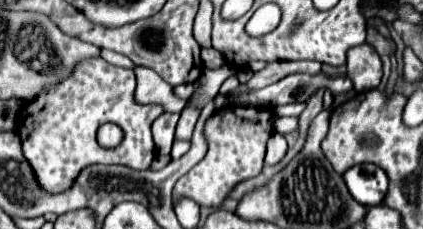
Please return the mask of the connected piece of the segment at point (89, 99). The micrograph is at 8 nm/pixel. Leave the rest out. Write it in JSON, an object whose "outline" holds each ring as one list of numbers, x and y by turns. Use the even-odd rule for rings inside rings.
{"outline":[[89,59,71,73,65,83,51,87,21,111,17,133,23,137,23,153,29,159,35,175,47,191,63,191,71,187,75,175,91,163,119,163,131,169,149,169,155,159,155,143,151,123,163,113,161,105,139,105,135,101,135,73,133,69,113,67,103,59],[103,123,117,123,125,139,115,149,97,145,97,127]]}

